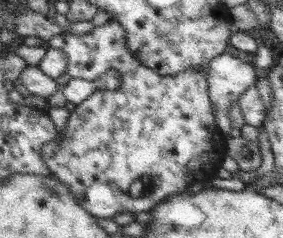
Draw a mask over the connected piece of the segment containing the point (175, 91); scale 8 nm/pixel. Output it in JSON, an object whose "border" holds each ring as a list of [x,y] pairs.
{"border":[[[111,19],[92,32],[63,35],[52,38],[47,47],[62,50],[68,55],[67,72],[72,79],[96,81],[109,70],[119,72],[119,85],[114,90],[97,89],[90,98],[77,105],[59,138],[43,148],[44,160],[52,174],[70,187],[86,210],[98,218],[112,218],[119,212],[135,214],[149,211],[168,196],[216,177],[216,170],[225,156],[225,144],[207,97],[207,72],[188,67],[182,73],[160,75],[135,57],[126,44],[123,26]]]}

